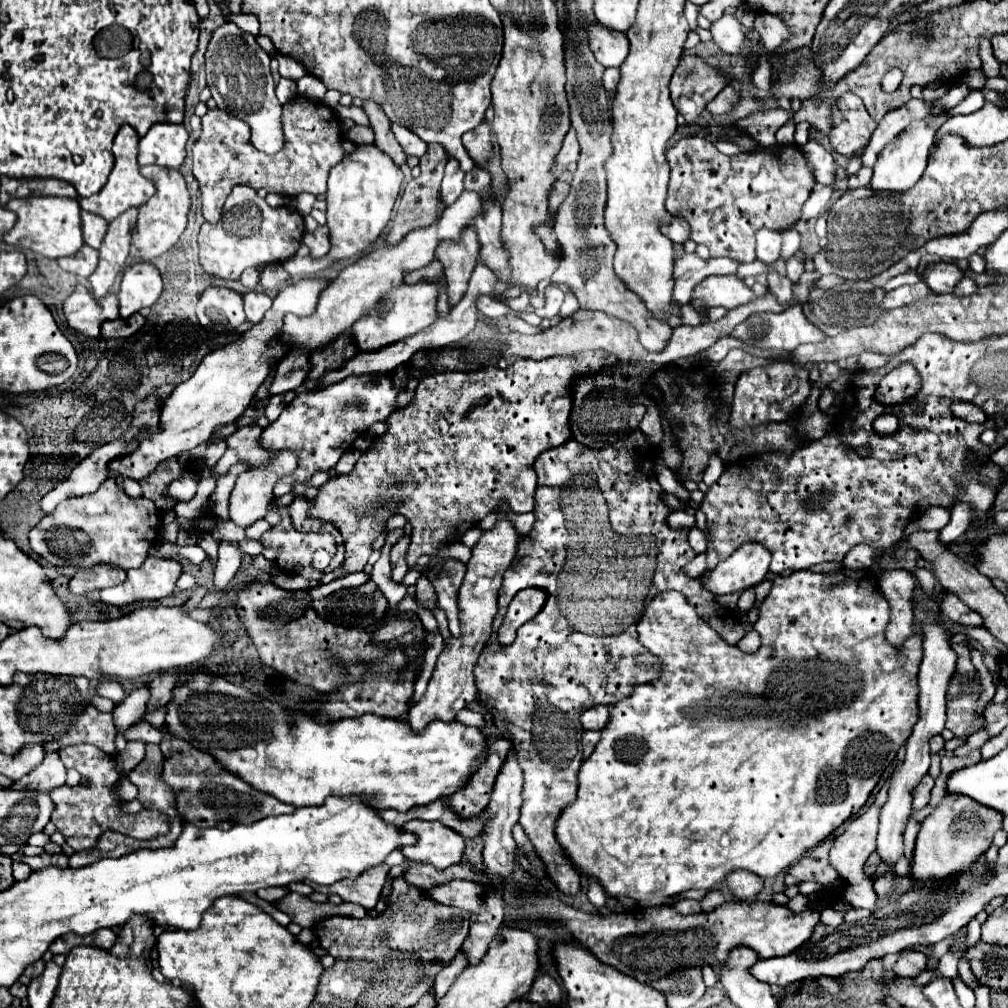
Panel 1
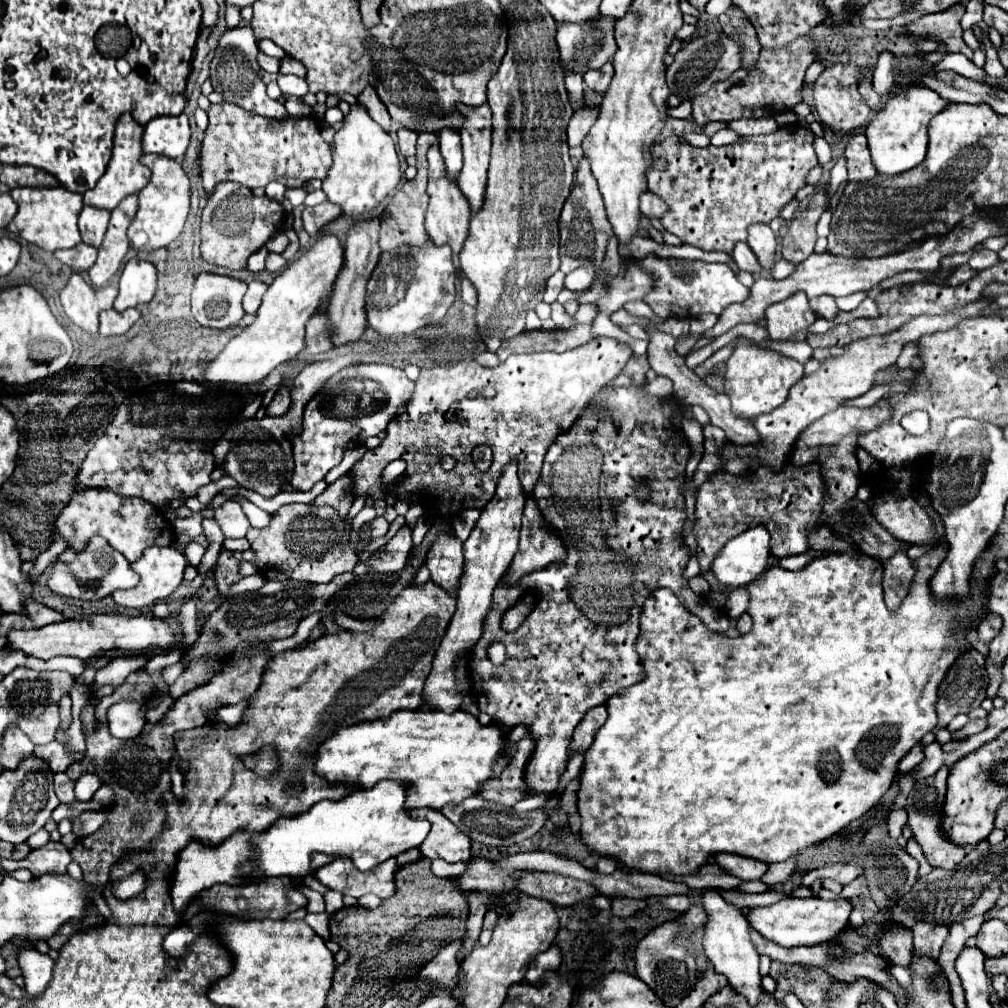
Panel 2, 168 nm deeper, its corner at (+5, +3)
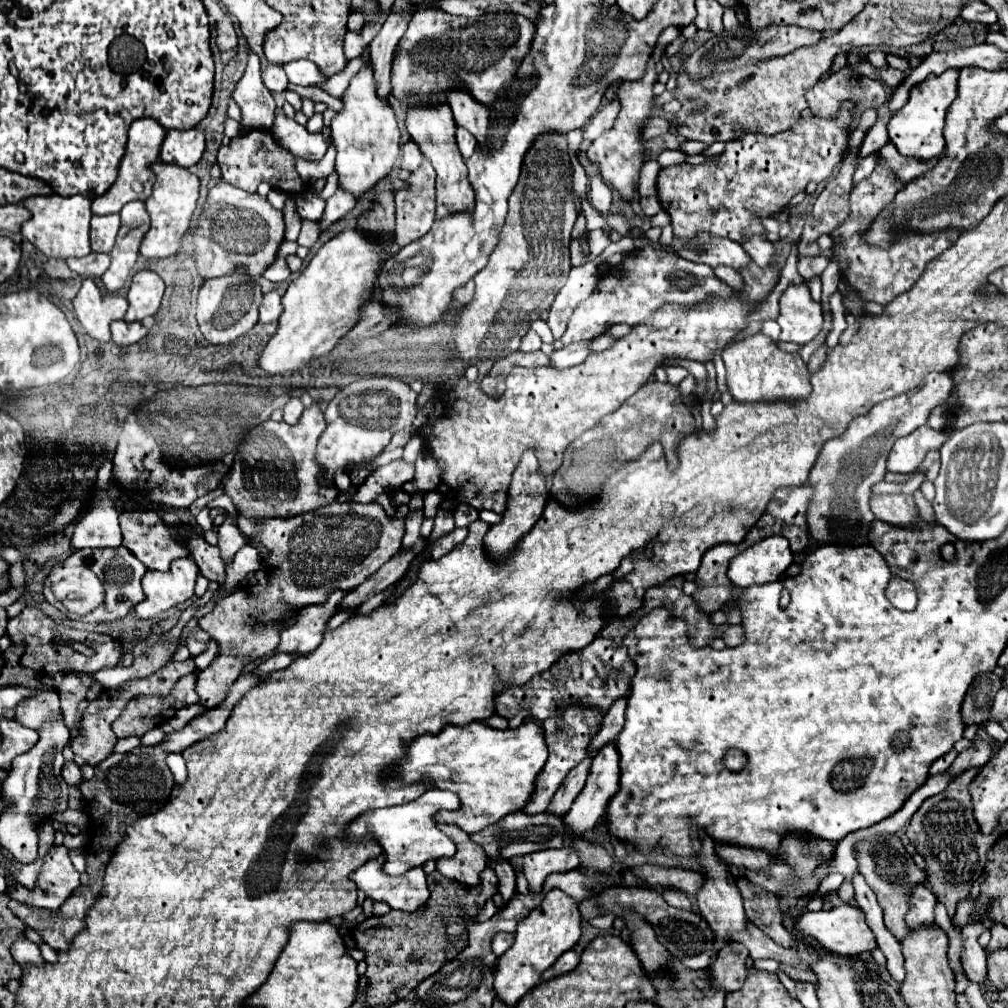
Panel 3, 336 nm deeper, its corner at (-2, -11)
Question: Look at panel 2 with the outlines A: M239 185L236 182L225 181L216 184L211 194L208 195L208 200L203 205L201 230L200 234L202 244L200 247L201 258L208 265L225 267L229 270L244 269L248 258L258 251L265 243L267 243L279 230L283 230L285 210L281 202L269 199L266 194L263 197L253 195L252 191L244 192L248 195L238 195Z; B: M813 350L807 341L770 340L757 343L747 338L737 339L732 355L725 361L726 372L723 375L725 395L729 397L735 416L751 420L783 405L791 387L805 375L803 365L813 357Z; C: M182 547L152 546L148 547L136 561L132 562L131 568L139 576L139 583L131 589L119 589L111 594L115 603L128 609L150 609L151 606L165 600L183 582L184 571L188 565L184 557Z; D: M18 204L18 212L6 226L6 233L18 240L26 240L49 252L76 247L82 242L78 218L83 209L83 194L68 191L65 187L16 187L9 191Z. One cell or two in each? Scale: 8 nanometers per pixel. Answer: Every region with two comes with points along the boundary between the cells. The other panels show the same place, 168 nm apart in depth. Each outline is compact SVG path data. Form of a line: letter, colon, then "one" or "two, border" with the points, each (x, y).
A: one
B: two, border (757, 344), (795, 358), (802, 365)
C: one
D: one

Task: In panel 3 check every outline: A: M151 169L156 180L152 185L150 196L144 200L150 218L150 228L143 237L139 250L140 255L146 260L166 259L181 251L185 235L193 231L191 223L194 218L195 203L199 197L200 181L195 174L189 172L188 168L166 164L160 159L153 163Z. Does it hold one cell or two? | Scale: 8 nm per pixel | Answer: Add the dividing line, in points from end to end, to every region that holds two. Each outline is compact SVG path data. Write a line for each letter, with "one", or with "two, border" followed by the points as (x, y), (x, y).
A: one

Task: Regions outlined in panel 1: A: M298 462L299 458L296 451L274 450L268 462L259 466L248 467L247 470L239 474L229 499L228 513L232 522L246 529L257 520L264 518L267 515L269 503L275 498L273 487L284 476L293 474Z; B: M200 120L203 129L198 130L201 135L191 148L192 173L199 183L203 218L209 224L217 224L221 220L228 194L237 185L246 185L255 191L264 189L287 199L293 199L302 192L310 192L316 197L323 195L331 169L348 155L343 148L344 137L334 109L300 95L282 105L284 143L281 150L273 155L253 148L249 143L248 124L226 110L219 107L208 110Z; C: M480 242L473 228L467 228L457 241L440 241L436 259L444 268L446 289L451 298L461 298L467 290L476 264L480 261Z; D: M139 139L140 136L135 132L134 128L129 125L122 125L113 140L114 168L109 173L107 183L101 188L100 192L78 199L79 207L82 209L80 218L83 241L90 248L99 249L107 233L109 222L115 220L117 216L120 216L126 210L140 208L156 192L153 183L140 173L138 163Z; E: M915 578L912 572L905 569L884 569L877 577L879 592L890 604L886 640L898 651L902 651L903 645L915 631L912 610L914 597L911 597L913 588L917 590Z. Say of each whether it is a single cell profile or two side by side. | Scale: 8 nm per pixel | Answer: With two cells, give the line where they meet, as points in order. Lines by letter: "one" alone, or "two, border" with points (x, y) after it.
A: one
B: one
C: one
D: two, border (82, 210), (100, 215), (107, 223)
E: one

